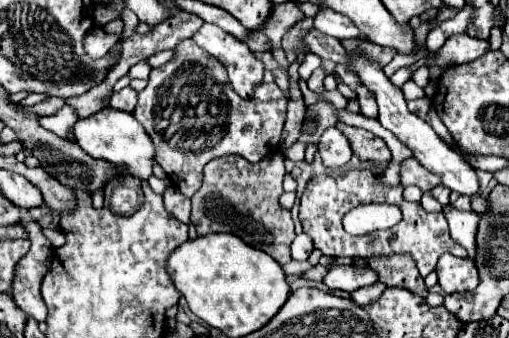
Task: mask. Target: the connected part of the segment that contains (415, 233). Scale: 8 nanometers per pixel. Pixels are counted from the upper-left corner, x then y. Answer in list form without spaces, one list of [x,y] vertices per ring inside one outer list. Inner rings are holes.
[[[351,170],[341,176],[315,176],[303,196],[301,196],[301,208],[299,208],[299,220],[303,224],[303,232],[311,236],[313,246],[319,248],[325,256],[335,258],[335,256],[349,256],[349,258],[381,258],[381,256],[395,256],[395,254],[409,254],[421,276],[427,276],[429,272],[435,270],[435,264],[441,254],[451,252],[453,256],[465,258],[467,252],[463,246],[459,246],[451,236],[447,228],[447,220],[443,212],[425,212],[421,204],[415,202],[405,202],[403,196],[403,186],[399,184],[397,188],[387,188],[379,184],[377,176],[373,176],[369,170]],[[365,202],[391,202],[399,208],[403,208],[403,220],[395,224],[389,230],[375,232],[375,238],[371,234],[363,236],[351,236],[343,228],[343,216],[353,210],[359,204]]]

